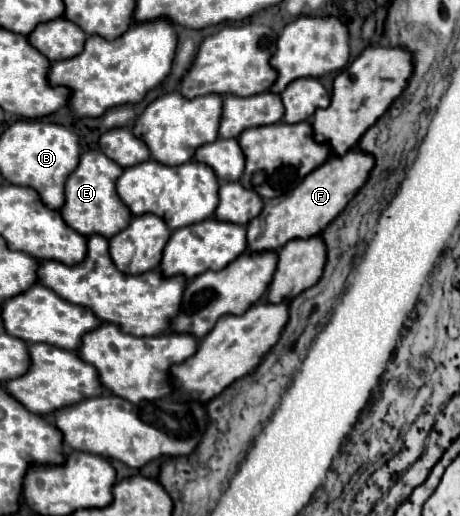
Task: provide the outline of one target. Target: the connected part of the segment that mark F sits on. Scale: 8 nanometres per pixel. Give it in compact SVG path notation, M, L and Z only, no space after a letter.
M356 147L342 155L330 157L324 165L314 169L314 173L306 175L300 185L282 197L274 197L264 203L260 215L246 225L248 237L248 253L268 253L282 249L292 239L310 239L320 235L332 219L336 219L348 201L358 193L358 189L366 183L368 173L374 165L374 159L368 153L358 151Z

